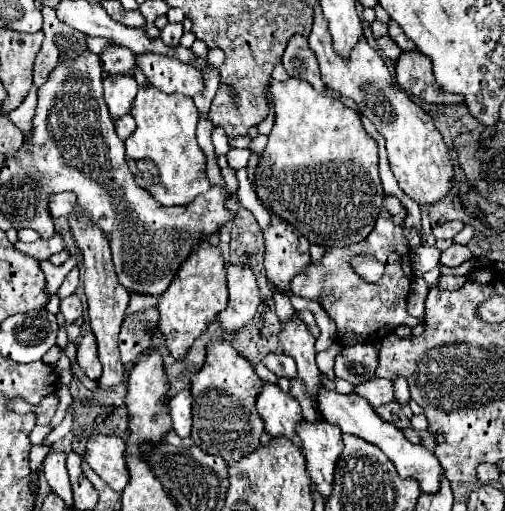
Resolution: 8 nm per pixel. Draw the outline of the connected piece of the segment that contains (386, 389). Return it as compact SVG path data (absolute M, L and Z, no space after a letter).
M375 378L375 380L369 380L367 384L359 384L355 388L355 392L363 398L367 398L367 402L377 408L377 406L385 406L389 402L395 400L395 388L393 388L393 382L391 380L385 380L385 378Z

